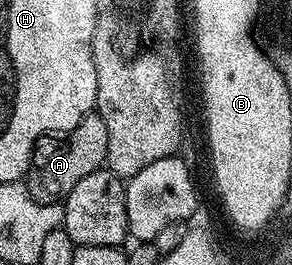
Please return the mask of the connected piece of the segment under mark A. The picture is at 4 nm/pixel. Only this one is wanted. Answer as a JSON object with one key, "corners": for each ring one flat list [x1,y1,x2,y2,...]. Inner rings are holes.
{"corners":[[91,111,69,133,38,138,38,144,34,146,32,168,24,184,40,203,55,204,59,199,65,198,72,191,72,187,76,187,76,183,84,179,84,175,92,175,92,171,103,168,107,155,108,127,104,127,104,119,97,111]]}

